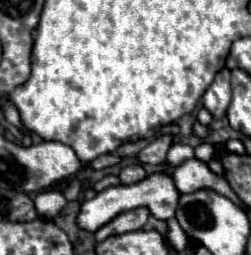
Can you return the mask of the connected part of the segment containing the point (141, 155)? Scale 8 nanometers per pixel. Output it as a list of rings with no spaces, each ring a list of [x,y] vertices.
[[[163,135],[159,139],[155,139],[153,143],[149,143],[147,147],[143,147],[139,153],[137,153],[137,159],[139,163],[147,163],[147,165],[159,165],[165,161],[165,155],[169,151],[169,147],[173,145],[173,135]]]

